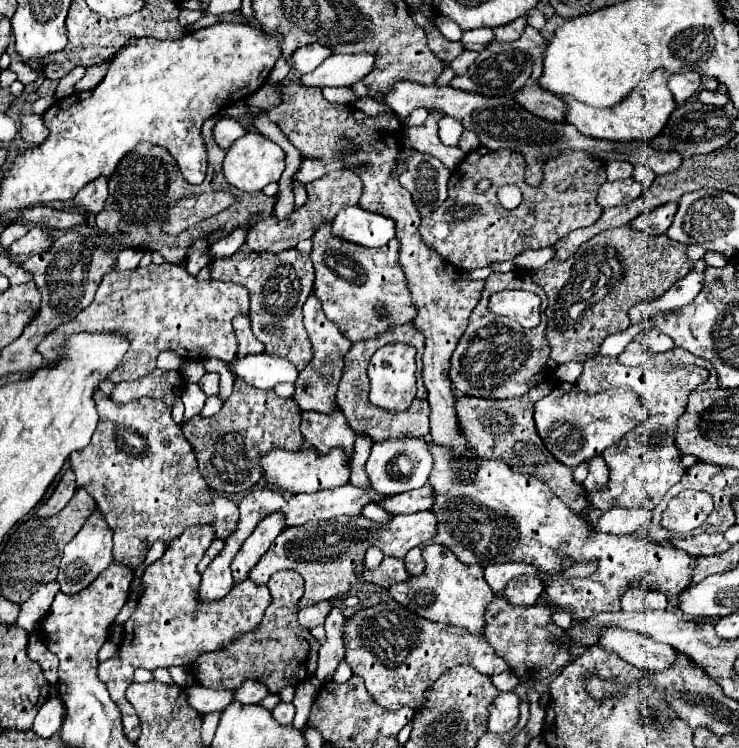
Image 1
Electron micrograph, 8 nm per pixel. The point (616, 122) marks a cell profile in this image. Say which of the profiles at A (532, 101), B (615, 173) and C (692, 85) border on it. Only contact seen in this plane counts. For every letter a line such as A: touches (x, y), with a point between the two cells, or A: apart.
A: touches (565, 108)
B: apart
C: touches (670, 90)

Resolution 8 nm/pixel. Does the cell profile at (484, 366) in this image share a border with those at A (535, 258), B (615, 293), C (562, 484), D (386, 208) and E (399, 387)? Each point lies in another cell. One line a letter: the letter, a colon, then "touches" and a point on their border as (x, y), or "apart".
A: touches (523, 269)
B: touches (549, 348)
C: touches (503, 399)
D: touches (462, 334)
E: apart

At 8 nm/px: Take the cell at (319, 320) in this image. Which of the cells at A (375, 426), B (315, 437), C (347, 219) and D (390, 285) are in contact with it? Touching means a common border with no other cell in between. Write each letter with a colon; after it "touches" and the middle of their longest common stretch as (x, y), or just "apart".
A: touches (341, 373)
B: touches (320, 411)
C: apart
D: touches (330, 319)

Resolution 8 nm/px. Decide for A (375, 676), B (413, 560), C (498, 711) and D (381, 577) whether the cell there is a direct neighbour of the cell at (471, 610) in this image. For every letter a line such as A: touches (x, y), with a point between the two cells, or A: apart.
A: touches (435, 621)
B: touches (424, 563)
C: apart
D: touches (399, 581)

